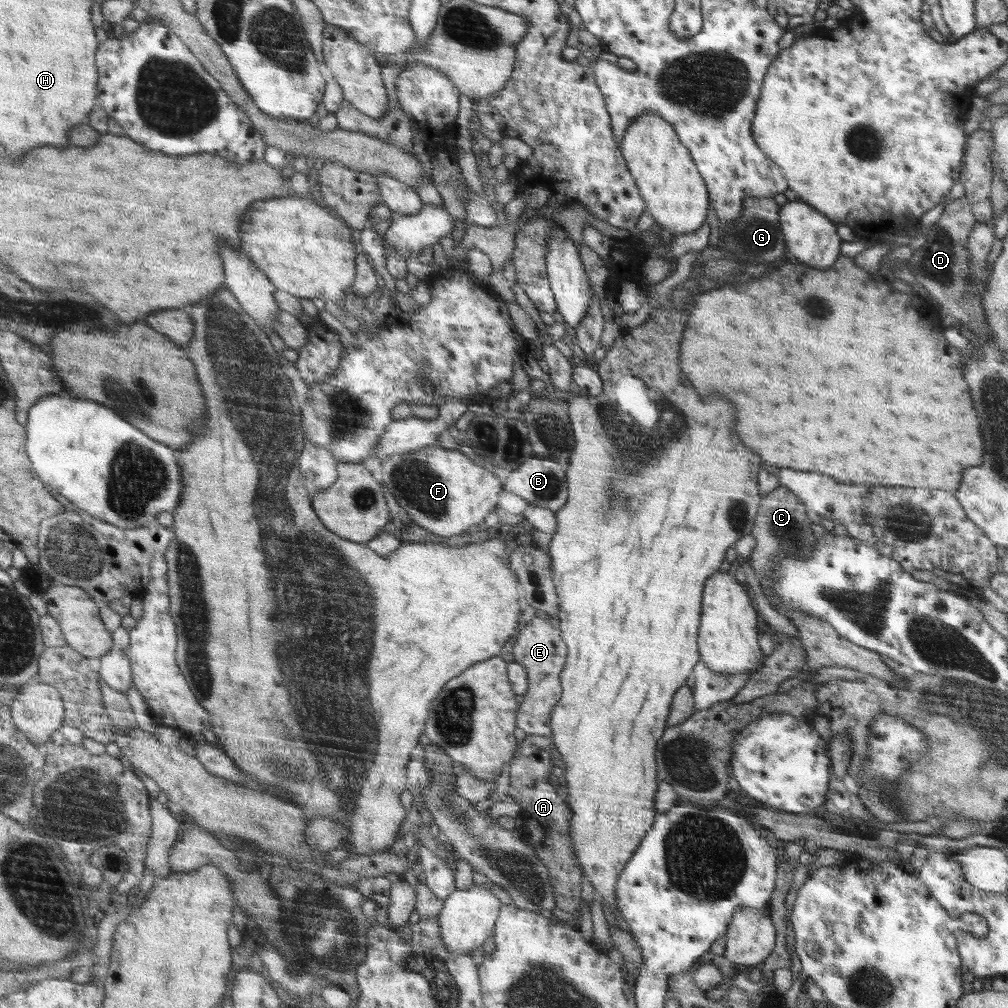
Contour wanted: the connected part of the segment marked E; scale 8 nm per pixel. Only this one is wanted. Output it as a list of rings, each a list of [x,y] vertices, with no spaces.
[[[540,616],[532,618],[525,626],[520,627],[519,633],[516,633],[512,654],[514,661],[526,670],[528,677],[528,690],[522,696],[524,700],[520,702],[518,716],[520,730],[524,730],[527,735],[550,737],[552,710],[561,698],[560,677],[567,660],[566,643],[562,639],[559,627]]]

